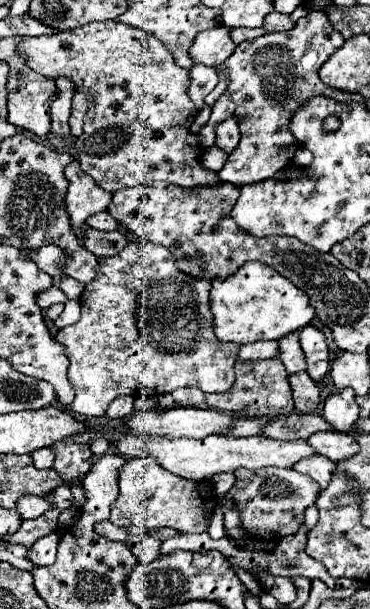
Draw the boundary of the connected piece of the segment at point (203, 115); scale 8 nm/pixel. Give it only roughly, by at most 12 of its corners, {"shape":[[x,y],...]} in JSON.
{"shape":[[204,104],[197,113],[191,126],[194,134],[198,135],[208,122],[211,108]]}

